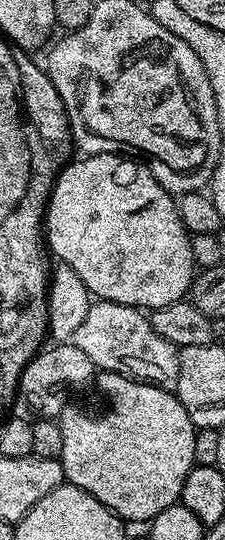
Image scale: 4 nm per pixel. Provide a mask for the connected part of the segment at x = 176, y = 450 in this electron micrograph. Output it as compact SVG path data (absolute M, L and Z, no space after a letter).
M99 371L96 376L96 385L102 392L106 392L106 400L110 403L110 409L102 412L99 416L89 416L86 412L81 412L78 408L63 407L62 415L57 417L60 426L60 434L64 434L64 450L60 457L62 462L62 475L65 483L75 484L80 490L84 490L88 494L92 494L92 498L99 500L104 506L108 506L108 510L112 510L124 522L130 520L143 520L149 522L156 518L156 514L160 514L160 510L168 510L168 506L179 503L182 495L182 487L184 486L184 478L188 478L188 474L195 468L194 451L196 450L196 431L192 418L188 418L188 410L184 410L184 406L178 401L174 392L166 392L163 388L157 388L151 384L144 384L140 380L129 380L127 376L121 376L115 372Z

